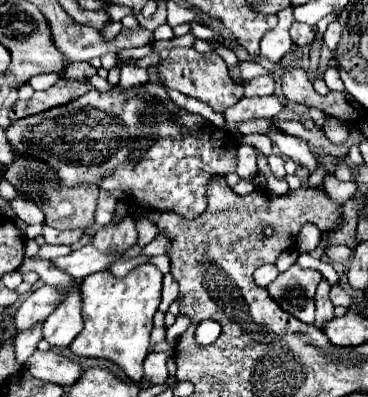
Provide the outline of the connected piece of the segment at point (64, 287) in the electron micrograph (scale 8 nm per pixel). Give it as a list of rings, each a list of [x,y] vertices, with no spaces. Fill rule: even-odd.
[[[24,260],[24,264],[18,270],[20,272],[34,270],[38,272],[40,280],[44,280],[50,286],[58,286],[62,290],[64,298],[60,306],[44,322],[42,336],[52,348],[68,348],[82,328],[82,314],[80,314],[82,296],[78,284],[66,272],[52,268],[48,260]]]

